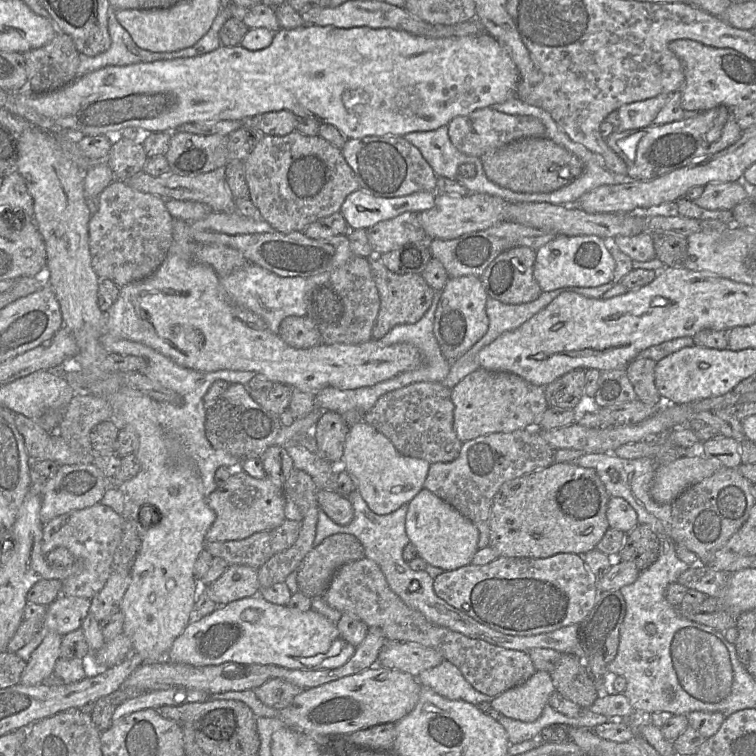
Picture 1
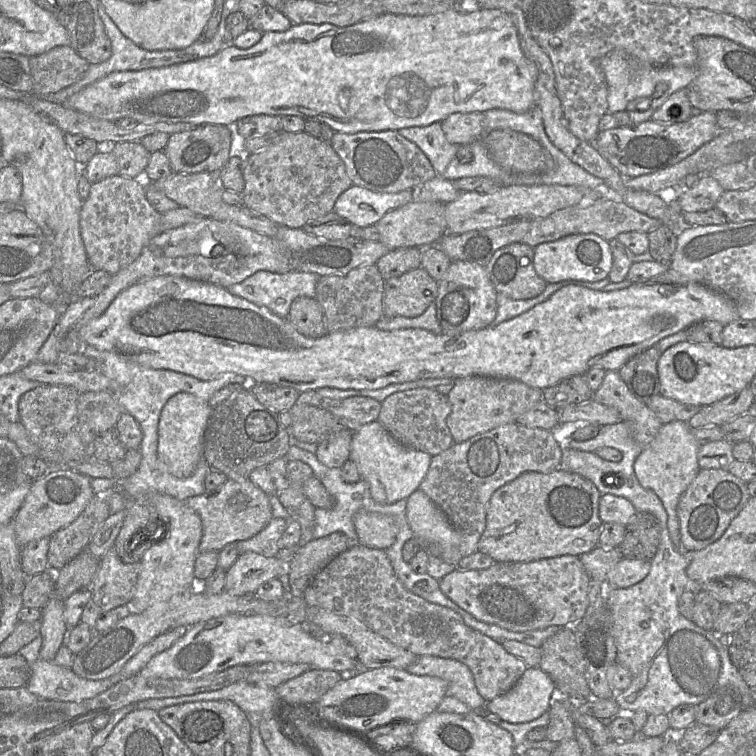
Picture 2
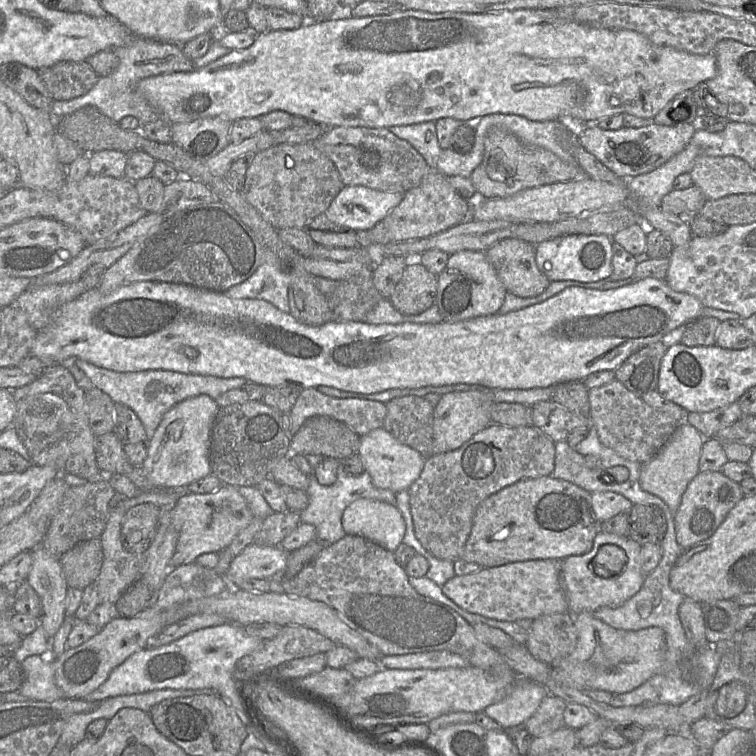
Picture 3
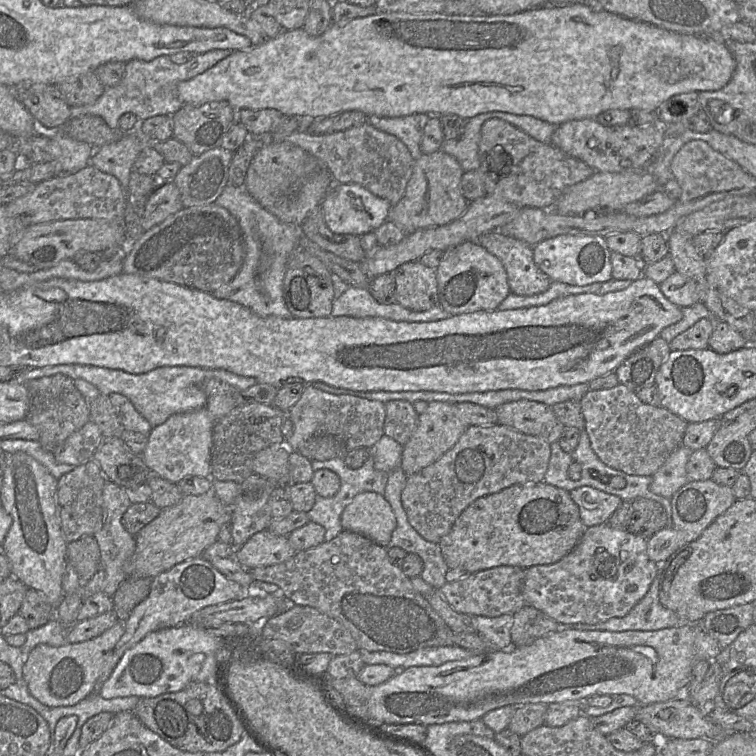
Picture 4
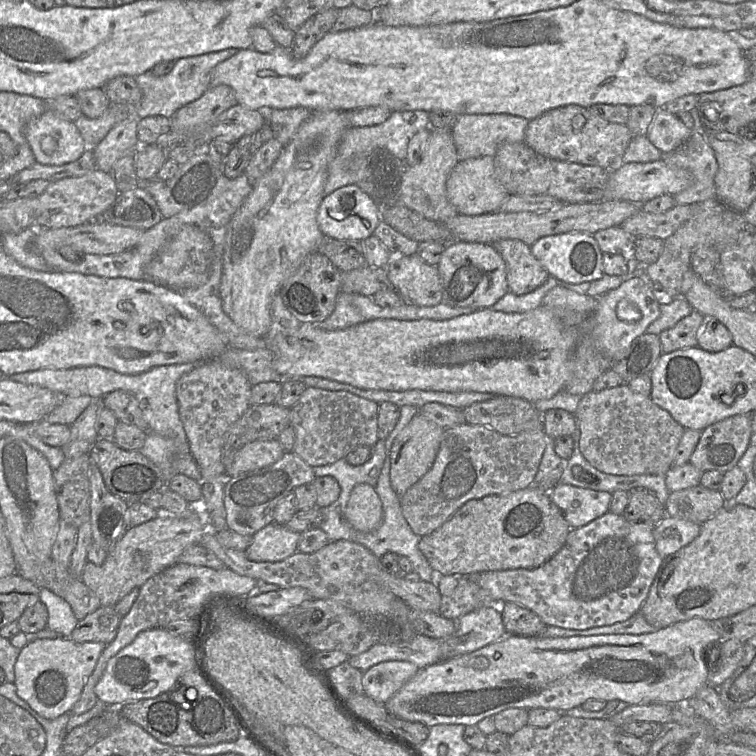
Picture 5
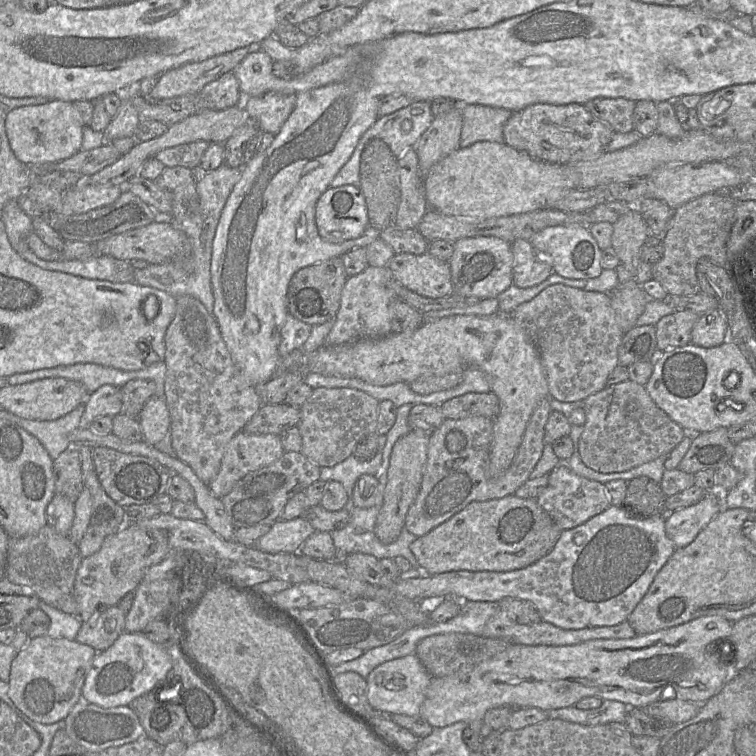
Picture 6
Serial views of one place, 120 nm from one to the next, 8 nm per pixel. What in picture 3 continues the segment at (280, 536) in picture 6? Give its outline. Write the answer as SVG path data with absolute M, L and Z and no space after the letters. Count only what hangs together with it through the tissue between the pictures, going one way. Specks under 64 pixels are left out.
M250 543L235 556L225 574L229 585L238 588L248 579L270 579L282 574L287 564L288 552L279 546Z

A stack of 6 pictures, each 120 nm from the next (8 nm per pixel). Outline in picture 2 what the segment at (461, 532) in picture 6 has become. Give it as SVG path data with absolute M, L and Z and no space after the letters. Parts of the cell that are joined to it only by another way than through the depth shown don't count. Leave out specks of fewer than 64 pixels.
M559 467L549 472L525 472L493 492L477 551L490 556L494 562L530 562L563 555L580 557L599 544L603 529L599 516L601 495L591 481Z

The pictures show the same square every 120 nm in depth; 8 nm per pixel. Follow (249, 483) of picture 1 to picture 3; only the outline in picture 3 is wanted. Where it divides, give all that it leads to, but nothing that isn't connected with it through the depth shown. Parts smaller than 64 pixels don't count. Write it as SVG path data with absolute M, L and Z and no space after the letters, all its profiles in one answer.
M222 484L217 490L204 494L182 492L173 505L162 510L159 517L160 526L172 526L178 534L170 567L193 563L203 553L219 553L230 545L253 518L245 498L234 485Z

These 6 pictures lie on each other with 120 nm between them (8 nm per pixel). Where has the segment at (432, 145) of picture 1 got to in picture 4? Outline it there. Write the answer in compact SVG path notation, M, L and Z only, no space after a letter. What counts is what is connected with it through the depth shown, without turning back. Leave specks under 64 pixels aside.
M424 113L412 114L402 117L380 117L370 119L371 124L378 130L391 134L401 140L408 148L414 160L419 159L423 153L420 149L420 143L423 136L424 127L431 117L437 115L427 115Z

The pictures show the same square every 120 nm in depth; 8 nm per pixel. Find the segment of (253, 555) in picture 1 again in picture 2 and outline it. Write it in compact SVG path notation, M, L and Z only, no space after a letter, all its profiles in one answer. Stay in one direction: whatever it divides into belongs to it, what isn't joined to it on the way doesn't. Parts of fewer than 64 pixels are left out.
M273 517L269 523L253 537L236 542L240 554L255 552L265 557L280 555L279 539L287 526L287 519Z

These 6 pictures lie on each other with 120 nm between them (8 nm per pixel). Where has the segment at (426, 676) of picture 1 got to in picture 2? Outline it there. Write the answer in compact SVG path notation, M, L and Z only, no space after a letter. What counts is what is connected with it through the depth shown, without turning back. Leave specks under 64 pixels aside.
M423 655L406 669L415 675L436 676L448 683L446 696L453 696L467 704L471 710L486 703L479 694L471 670L464 663L450 658Z

